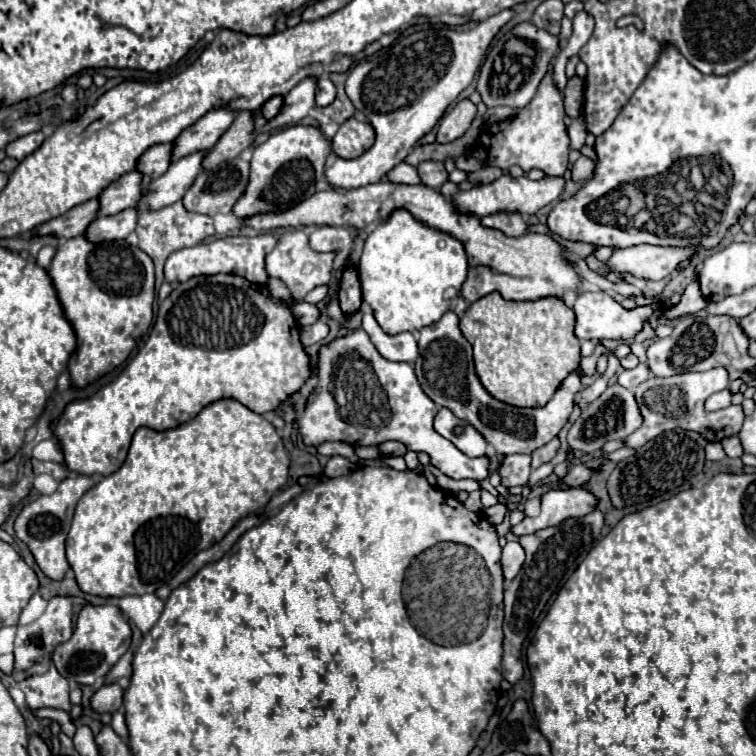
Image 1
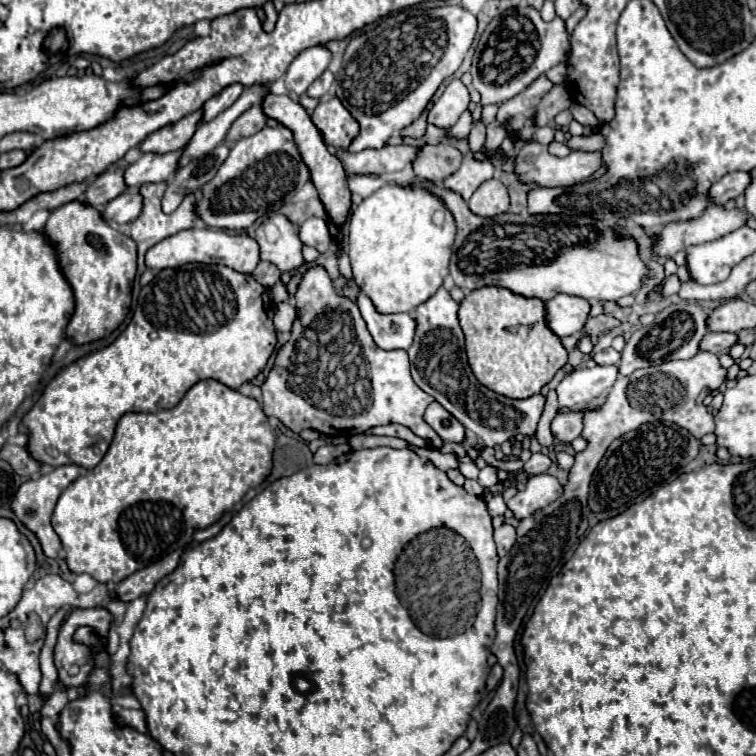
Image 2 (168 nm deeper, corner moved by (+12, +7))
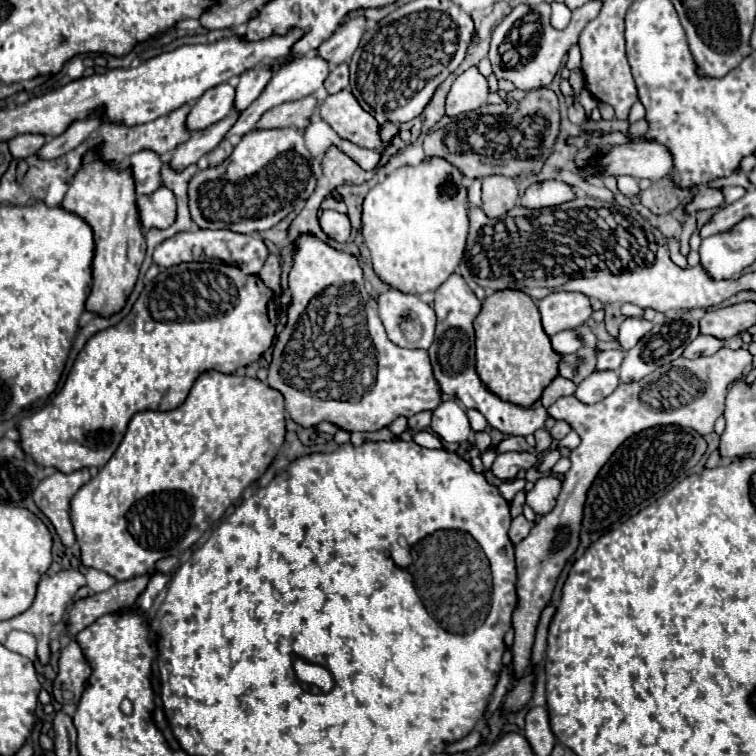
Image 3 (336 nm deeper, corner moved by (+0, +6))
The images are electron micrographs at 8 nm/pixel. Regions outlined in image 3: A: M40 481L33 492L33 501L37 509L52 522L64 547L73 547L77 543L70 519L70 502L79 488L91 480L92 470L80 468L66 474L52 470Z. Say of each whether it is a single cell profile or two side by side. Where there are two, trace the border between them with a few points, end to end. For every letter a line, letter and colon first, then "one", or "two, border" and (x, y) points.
A: one

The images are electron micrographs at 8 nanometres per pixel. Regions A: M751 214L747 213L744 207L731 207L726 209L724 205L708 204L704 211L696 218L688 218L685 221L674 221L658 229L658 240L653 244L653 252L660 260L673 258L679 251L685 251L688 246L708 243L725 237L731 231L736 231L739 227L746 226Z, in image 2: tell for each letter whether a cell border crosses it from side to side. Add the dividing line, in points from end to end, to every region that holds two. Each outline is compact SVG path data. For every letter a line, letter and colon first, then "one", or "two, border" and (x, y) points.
A: one

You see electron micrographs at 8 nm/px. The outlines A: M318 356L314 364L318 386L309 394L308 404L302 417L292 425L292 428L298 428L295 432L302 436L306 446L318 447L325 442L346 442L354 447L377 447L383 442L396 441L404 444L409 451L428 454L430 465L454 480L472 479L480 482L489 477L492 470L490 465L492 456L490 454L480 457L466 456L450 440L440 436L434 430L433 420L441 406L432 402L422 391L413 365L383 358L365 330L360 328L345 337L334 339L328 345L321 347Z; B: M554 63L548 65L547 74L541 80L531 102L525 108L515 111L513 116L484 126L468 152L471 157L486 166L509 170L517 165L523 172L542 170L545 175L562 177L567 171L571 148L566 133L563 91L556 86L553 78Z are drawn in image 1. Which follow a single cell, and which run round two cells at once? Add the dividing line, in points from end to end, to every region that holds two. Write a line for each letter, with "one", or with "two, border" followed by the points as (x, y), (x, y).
A: one
B: one

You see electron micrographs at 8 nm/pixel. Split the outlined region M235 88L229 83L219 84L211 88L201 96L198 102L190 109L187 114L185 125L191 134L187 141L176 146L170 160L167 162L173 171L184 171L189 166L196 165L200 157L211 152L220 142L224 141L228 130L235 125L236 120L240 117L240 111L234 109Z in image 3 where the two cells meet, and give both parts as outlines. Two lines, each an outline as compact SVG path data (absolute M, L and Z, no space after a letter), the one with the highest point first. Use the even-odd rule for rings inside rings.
M229 83L219 84L201 96L187 114L188 131L205 130L220 122L234 109L235 88Z
M232 110L220 122L212 124L205 130L191 132L187 141L176 146L167 164L173 171L184 171L189 166L196 165L200 157L205 156L224 141L228 130L235 125L240 114L240 111Z

